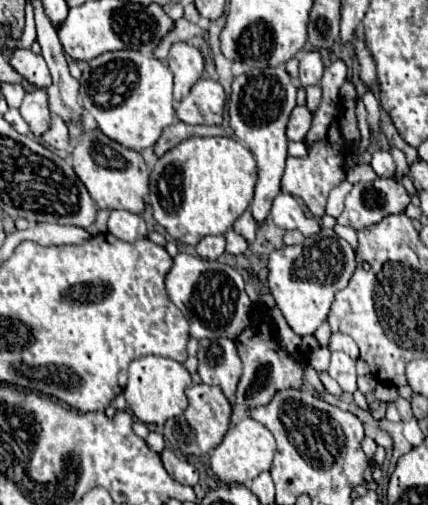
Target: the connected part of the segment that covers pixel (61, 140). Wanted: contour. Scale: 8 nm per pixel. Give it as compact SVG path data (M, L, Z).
M52 118L52 126L50 130L42 136L50 146L58 148L58 150L68 150L68 146L72 146L72 138L68 134L68 126L64 124L62 118Z

